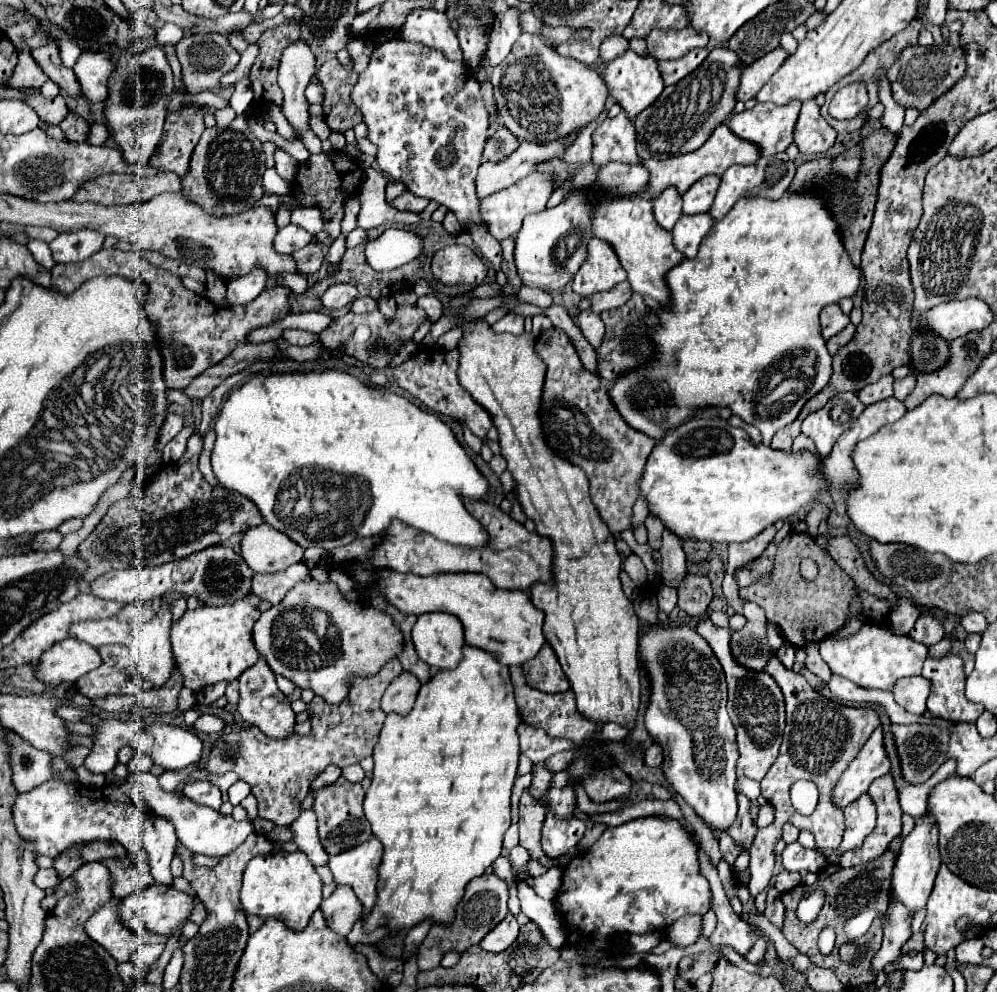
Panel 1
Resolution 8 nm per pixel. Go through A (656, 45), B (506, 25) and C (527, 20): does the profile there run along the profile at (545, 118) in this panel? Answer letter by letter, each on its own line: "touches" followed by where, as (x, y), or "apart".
A: apart
B: touches (509, 52)
C: touches (531, 32)

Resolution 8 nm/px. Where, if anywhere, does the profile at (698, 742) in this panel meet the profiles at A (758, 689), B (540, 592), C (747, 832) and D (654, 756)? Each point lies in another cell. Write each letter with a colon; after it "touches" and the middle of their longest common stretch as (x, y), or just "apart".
A: touches (726, 695)
B: touches (638, 648)
C: touches (737, 811)
D: touches (663, 750)

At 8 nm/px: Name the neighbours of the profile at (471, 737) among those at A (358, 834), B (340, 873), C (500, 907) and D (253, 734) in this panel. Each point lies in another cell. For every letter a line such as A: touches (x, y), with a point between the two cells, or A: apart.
A: touches (365, 815)
B: touches (378, 872)
C: touches (459, 901)
D: touches (377, 735)

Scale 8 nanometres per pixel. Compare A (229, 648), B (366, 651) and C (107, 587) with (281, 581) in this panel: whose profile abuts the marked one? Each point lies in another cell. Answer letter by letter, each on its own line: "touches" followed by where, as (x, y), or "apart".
A: touches (263, 598)
B: touches (291, 589)
C: touches (251, 582)

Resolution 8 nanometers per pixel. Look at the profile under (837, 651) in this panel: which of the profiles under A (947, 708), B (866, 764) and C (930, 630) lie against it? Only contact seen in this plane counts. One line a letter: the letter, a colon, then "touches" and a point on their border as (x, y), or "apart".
A: touches (922, 666)
B: apart
C: touches (917, 641)

